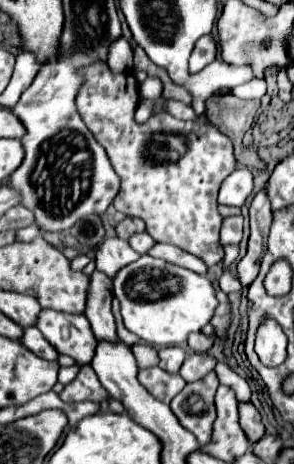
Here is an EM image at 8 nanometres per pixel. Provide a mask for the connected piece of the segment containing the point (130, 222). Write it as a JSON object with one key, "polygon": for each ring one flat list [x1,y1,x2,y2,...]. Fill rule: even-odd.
{"polygon":[[128,217,126,221,122,221,122,223,118,225,118,237,128,239,132,233,144,231,144,225,136,225,136,223,140,223,140,219,136,219,136,217]]}

